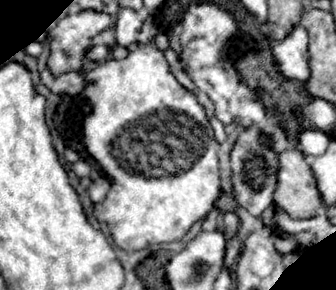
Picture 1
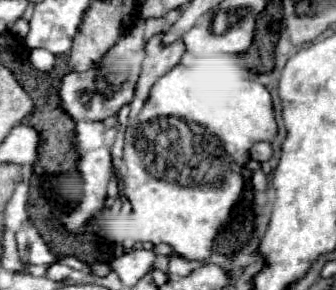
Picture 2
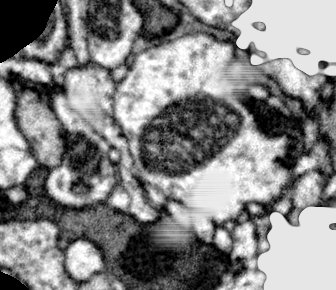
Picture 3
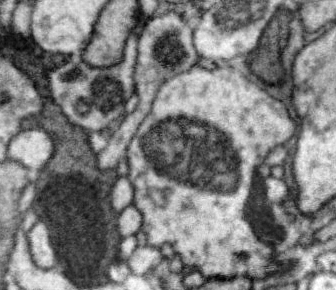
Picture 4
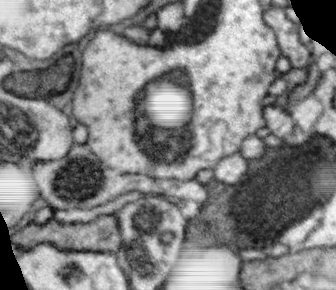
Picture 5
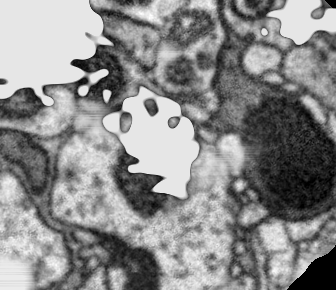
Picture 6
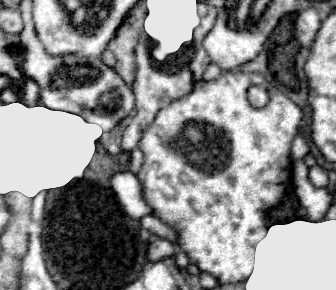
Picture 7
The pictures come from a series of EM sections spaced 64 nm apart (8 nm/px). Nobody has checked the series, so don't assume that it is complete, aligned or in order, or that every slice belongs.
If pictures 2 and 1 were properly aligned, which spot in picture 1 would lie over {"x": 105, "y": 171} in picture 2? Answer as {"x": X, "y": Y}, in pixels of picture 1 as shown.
{"x": 204, "y": 87}

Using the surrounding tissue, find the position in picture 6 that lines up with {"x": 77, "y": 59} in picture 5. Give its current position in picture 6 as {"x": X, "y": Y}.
{"x": 48, "y": 186}

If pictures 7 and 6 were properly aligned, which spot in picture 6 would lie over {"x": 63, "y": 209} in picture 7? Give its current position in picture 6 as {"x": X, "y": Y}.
{"x": 287, "y": 119}

